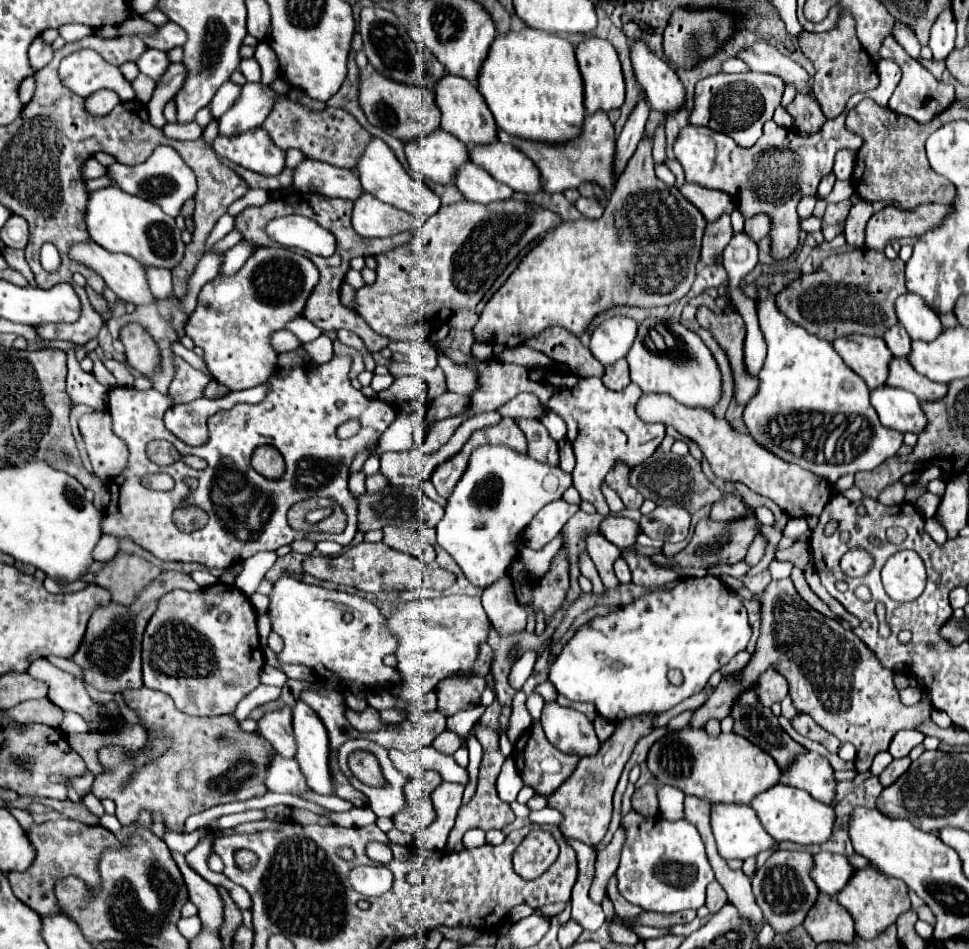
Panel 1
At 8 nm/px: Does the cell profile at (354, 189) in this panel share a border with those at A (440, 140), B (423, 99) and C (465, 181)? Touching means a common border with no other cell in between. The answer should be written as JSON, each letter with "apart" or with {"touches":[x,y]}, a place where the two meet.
{"A":"apart","B":"apart","C":"apart"}

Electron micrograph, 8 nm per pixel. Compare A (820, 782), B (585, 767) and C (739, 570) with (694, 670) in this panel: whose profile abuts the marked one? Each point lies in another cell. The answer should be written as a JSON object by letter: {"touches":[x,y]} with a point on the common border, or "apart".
{"A":"apart","B":{"touches":[635,715]},"C":{"touches":[714,575]}}

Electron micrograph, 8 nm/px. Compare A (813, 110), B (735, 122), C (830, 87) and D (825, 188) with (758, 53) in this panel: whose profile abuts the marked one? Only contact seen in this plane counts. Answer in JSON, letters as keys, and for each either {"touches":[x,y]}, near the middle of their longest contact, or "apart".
{"A":{"touches":[804,92]},"B":{"touches":[771,73]},"C":{"touches":[811,85]},"D":"apart"}

